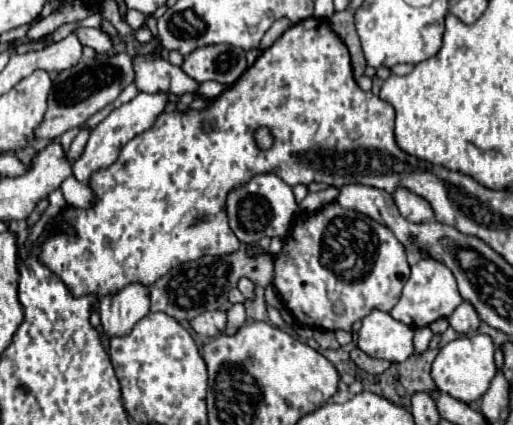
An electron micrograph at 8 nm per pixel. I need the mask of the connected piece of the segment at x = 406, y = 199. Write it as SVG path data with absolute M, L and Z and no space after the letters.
M395 188L391 192L391 198L393 198L399 214L405 220L417 222L417 224L433 222L433 208L427 204L427 200L423 200L415 192L411 192L407 188Z

